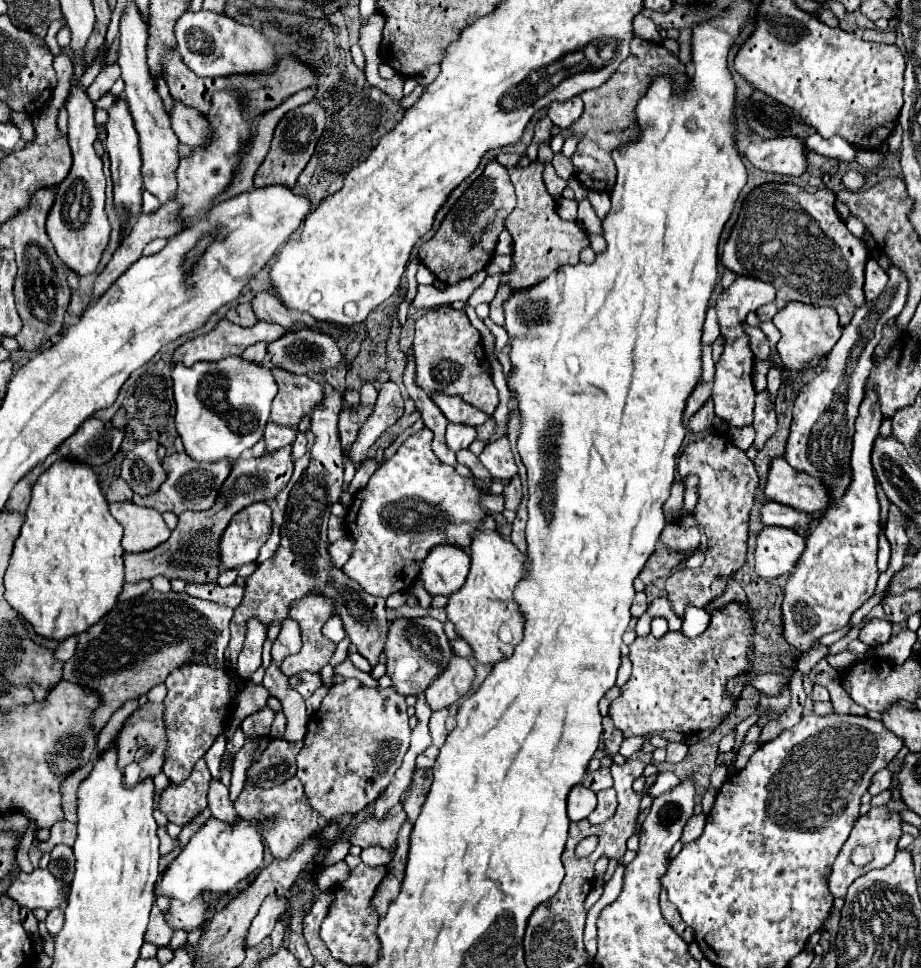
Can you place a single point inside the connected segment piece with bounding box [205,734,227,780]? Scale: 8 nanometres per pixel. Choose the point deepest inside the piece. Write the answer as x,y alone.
213,758

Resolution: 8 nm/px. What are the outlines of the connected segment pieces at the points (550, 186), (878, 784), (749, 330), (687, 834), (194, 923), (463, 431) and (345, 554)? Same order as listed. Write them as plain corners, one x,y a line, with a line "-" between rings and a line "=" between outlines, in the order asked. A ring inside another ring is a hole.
545,164
543,178
545,178
547,192
549,192
555,200
559,200
559,198
561,198
561,194
563,194
563,190
565,190
565,186
567,186
567,182
565,182
565,180
561,180
561,178
555,174
555,168
553,168
551,164
=
885,768
885,770
881,770
881,772
877,772
877,774
873,776
873,782
871,782
871,786
869,786
869,794
875,796
875,794
879,794
879,792
891,788
891,786
893,786
893,776
891,776
891,772
=
743,322
743,330
749,336
749,348
751,348
753,356
757,360
767,360
769,358
769,340
765,338
765,334
759,328
749,326
747,322
=
705,814
691,816
691,818
689,818
689,822
687,822
687,826
685,826
685,830
683,830
681,842
683,842
683,844
689,844
689,842
693,842
695,838
699,838
699,836
701,836
703,828
705,828
=
171,900
169,910
165,912
165,922
173,930
195,932
203,928
205,912
207,912
207,904
203,900
193,900
191,904
185,904
181,900
=
449,424
447,426
447,446
457,452
461,448
469,448
469,444
475,440
475,428
471,426
461,426
461,424
=
343,536
341,540
329,544
329,556
337,568
341,568
349,560
351,552
353,552
353,538
351,536

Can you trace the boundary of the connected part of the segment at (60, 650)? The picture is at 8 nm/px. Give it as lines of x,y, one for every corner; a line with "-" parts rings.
72,636
61,642
55,650
55,658
63,663
72,658
77,647
77,639
77,636

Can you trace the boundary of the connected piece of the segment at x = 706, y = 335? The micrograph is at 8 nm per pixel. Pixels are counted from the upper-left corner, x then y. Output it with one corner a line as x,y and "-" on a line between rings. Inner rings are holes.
711,306
707,310
707,318
705,318
705,324
703,324
703,344
713,344
719,336
719,324
717,324
717,314
715,314
715,308

